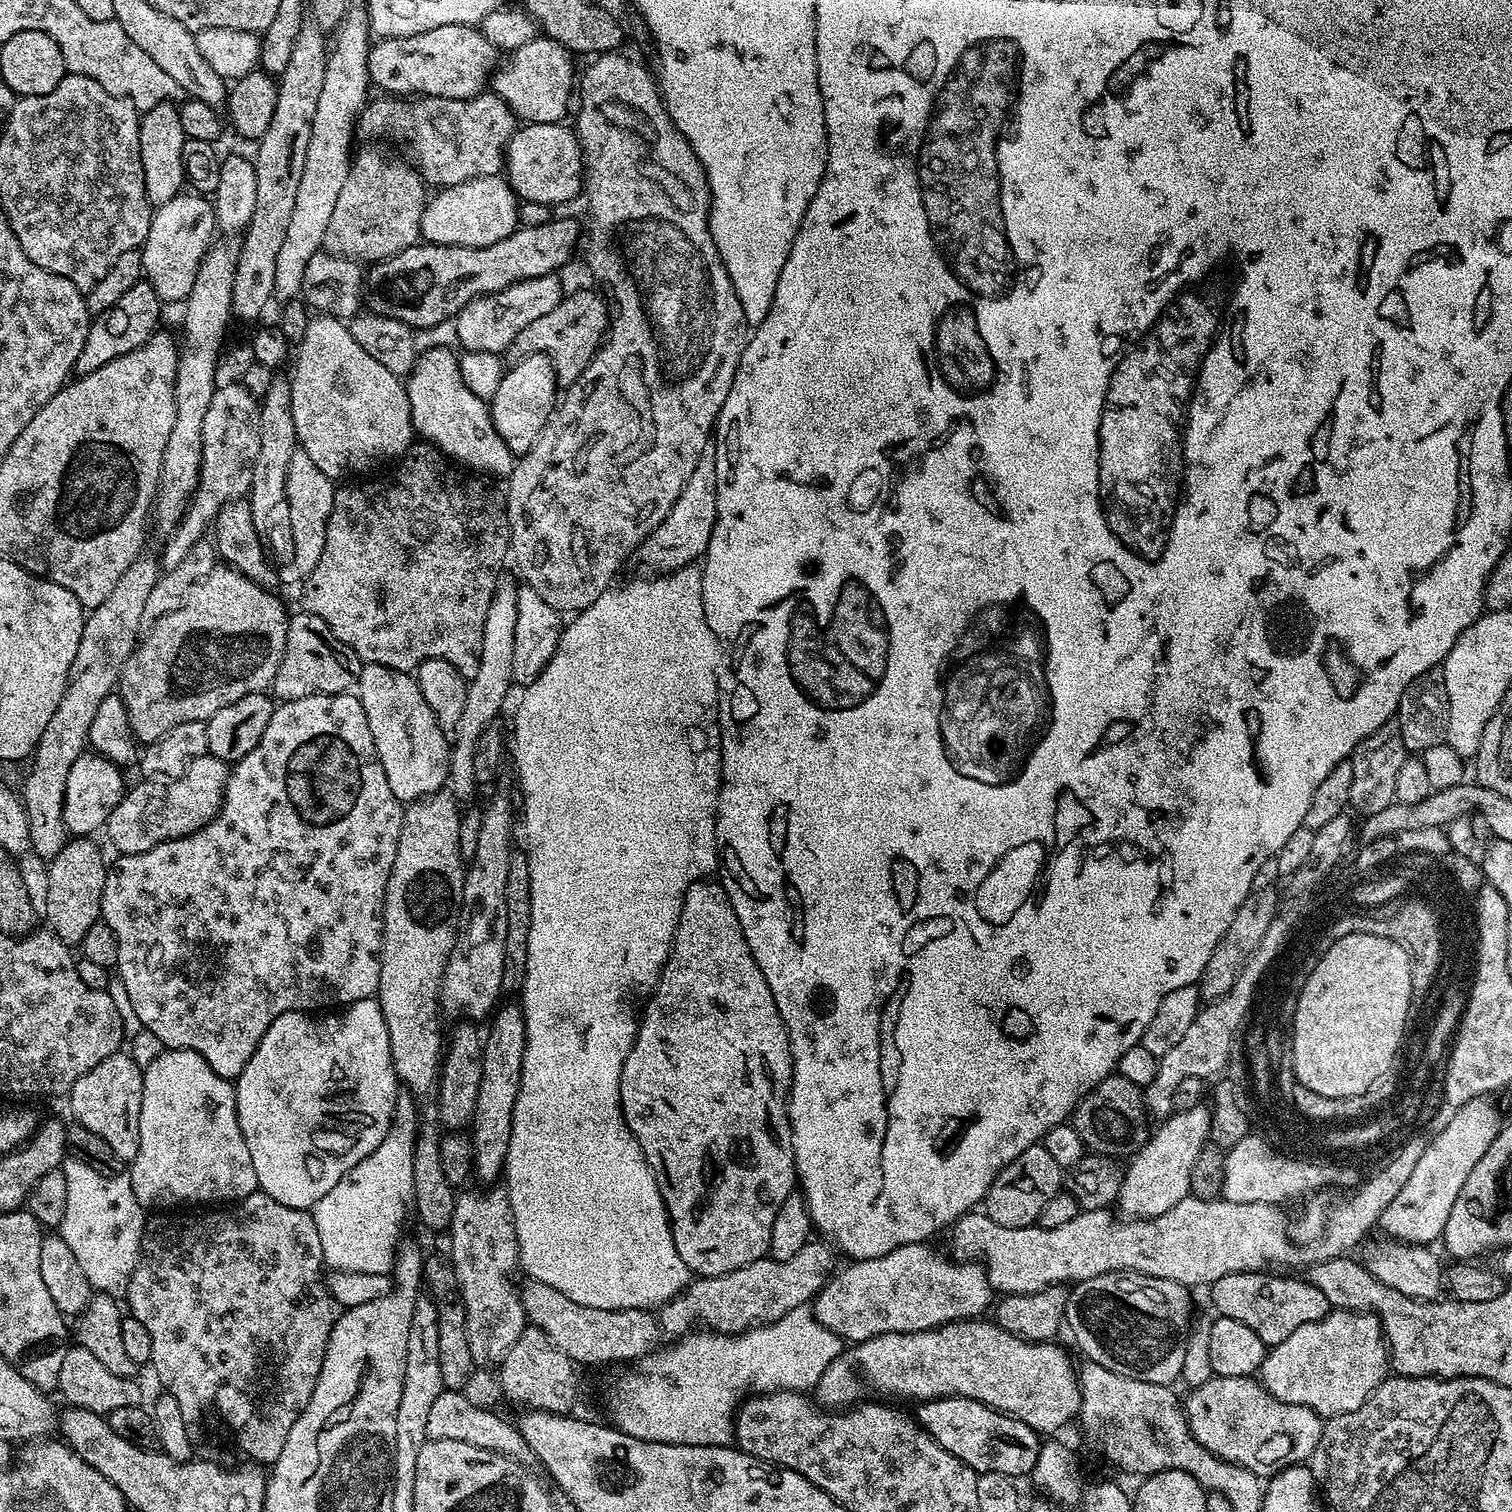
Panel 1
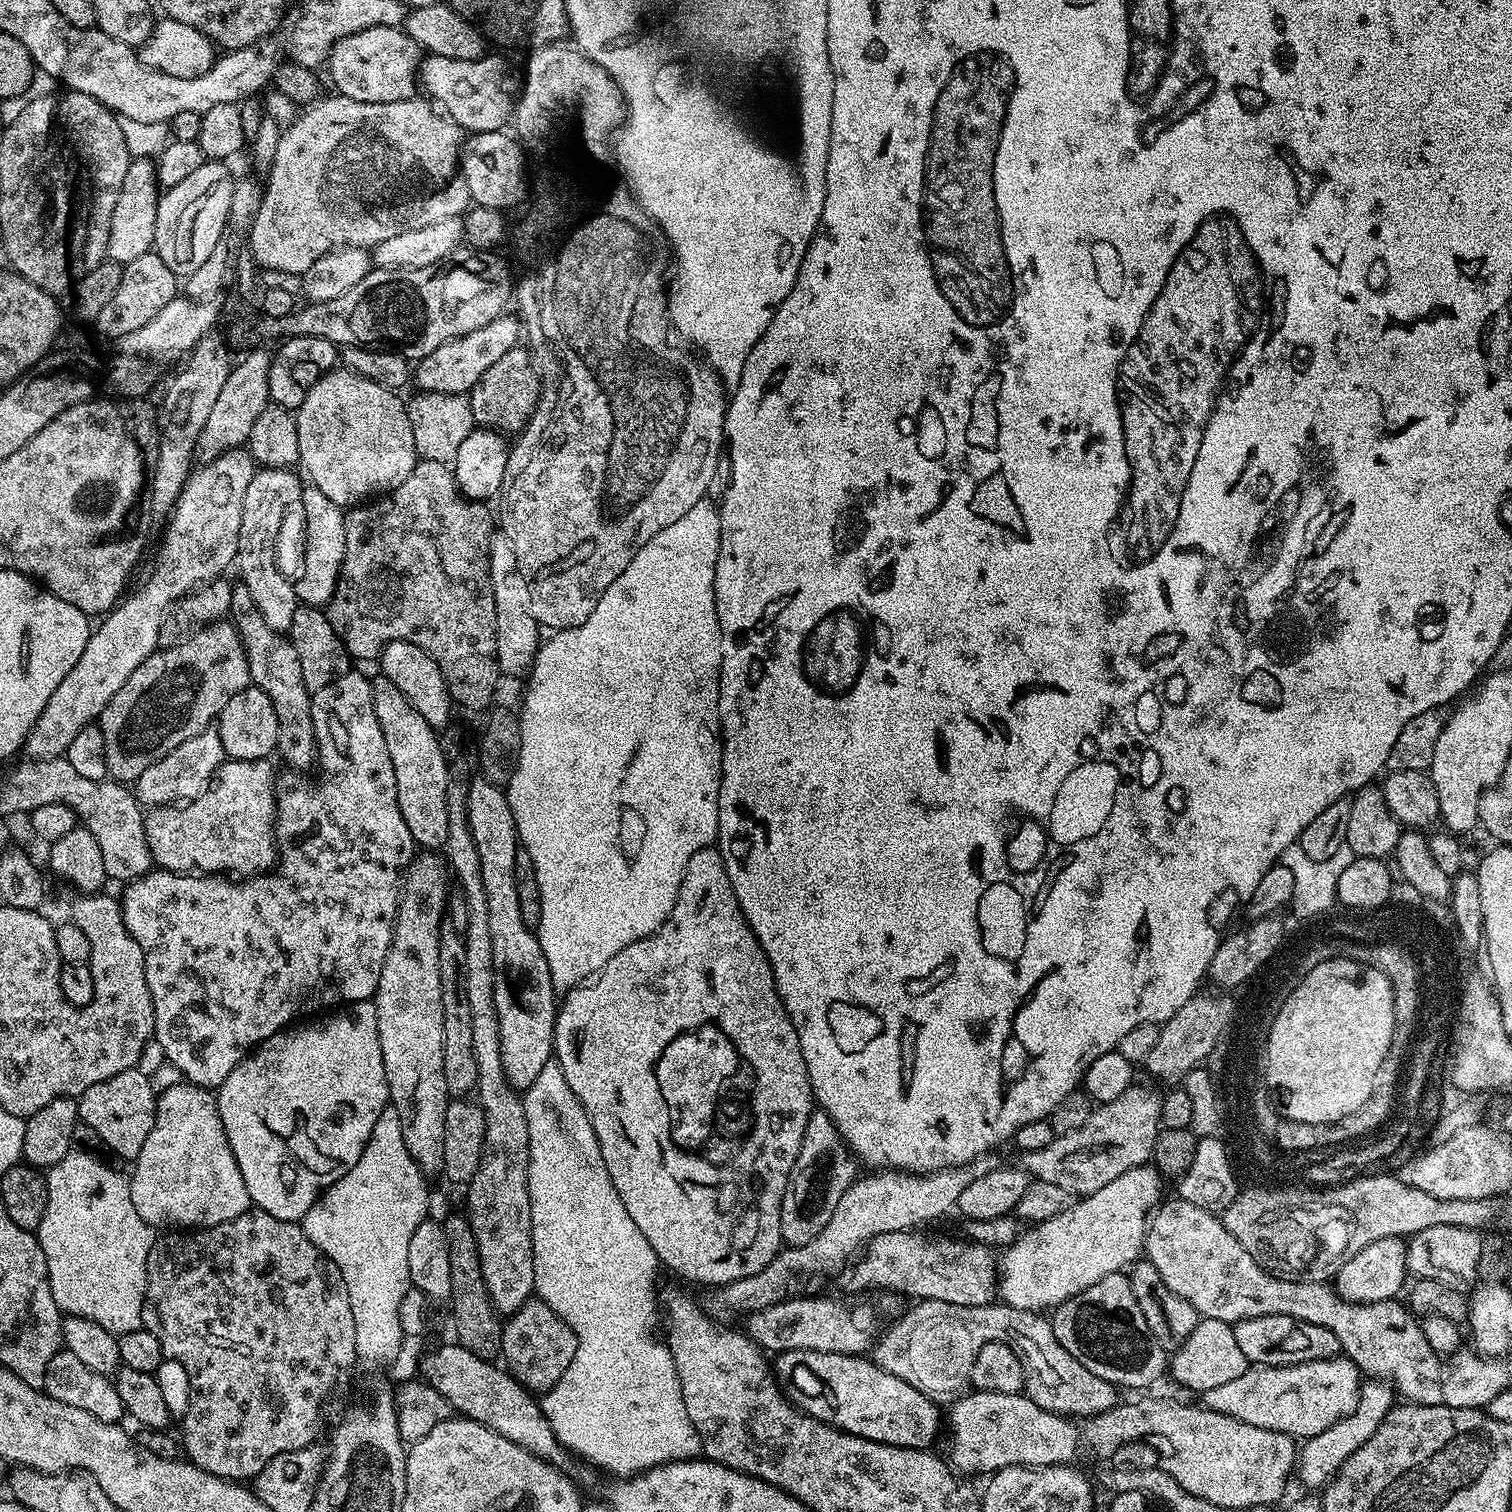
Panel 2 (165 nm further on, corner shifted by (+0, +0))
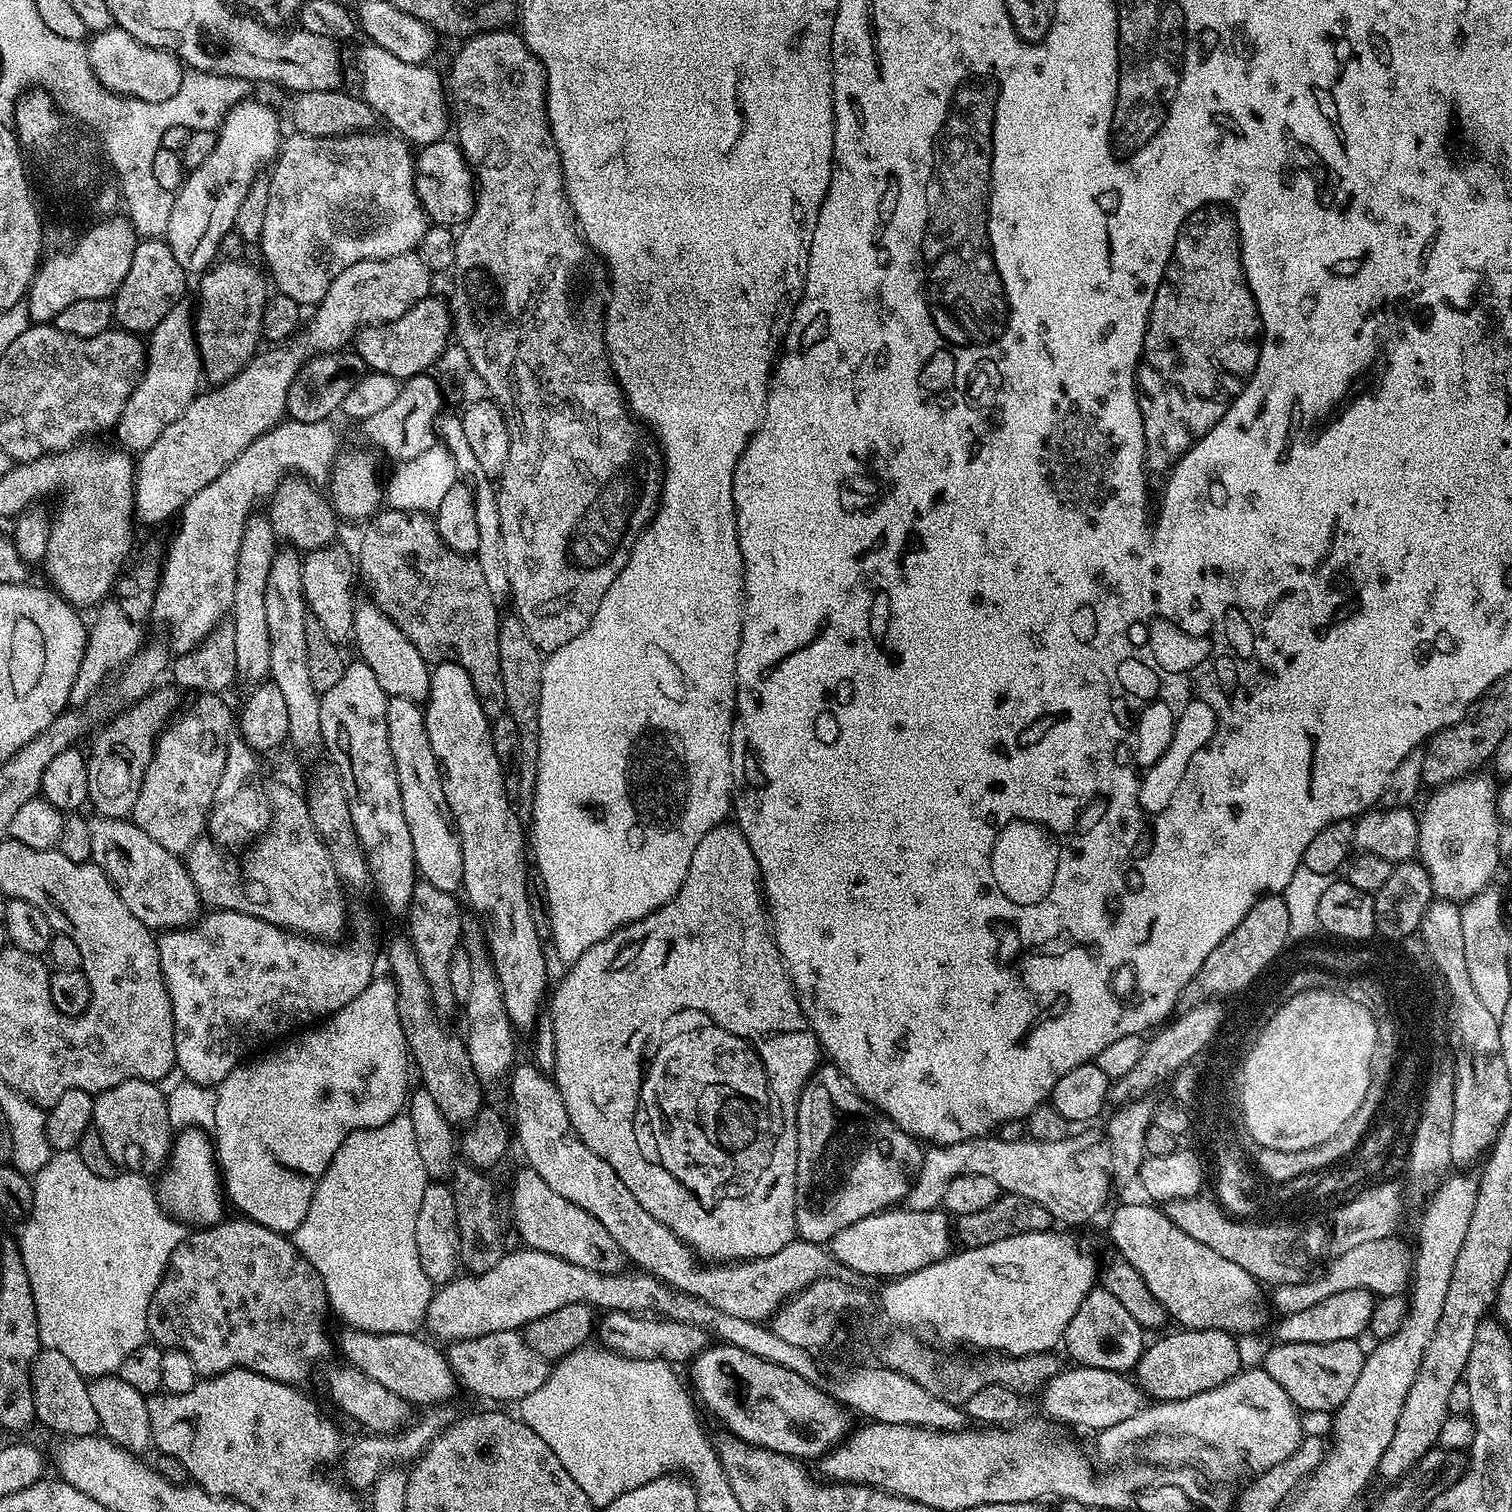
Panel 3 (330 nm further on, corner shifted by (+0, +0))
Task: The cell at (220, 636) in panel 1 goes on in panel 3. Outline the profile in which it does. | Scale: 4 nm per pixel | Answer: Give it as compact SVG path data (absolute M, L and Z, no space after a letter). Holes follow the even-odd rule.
M175 687L160 688L148 693L135 704L125 707L121 716L116 716L96 736L92 744L92 752L88 757L88 804L96 811L97 817L109 816L123 820L131 817L134 810L134 802L138 802L138 790L142 786L142 778L146 774L146 766L150 766L152 757L152 746L156 743L156 737L164 731L169 720L177 711Z

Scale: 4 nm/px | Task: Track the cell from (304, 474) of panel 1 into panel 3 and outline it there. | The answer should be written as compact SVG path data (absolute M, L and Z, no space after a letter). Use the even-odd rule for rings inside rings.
M333 542L324 548L309 551L303 557L300 565L302 574L302 590L304 602L308 605L311 616L318 618L318 626L326 630L326 638L338 645L345 643L344 639L352 636L354 622L354 599L352 600L352 579L358 576L354 567L354 556L340 545Z

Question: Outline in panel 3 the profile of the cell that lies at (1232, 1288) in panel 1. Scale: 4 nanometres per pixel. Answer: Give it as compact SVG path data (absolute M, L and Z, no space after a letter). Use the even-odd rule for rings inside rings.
M1359 1339L1342 1342L1290 1342L1273 1343L1273 1348L1264 1356L1262 1367L1296 1405L1308 1412L1335 1413L1346 1402L1350 1390L1364 1365L1365 1349L1360 1349ZM1305 1408L1305 1409L1304 1409Z

